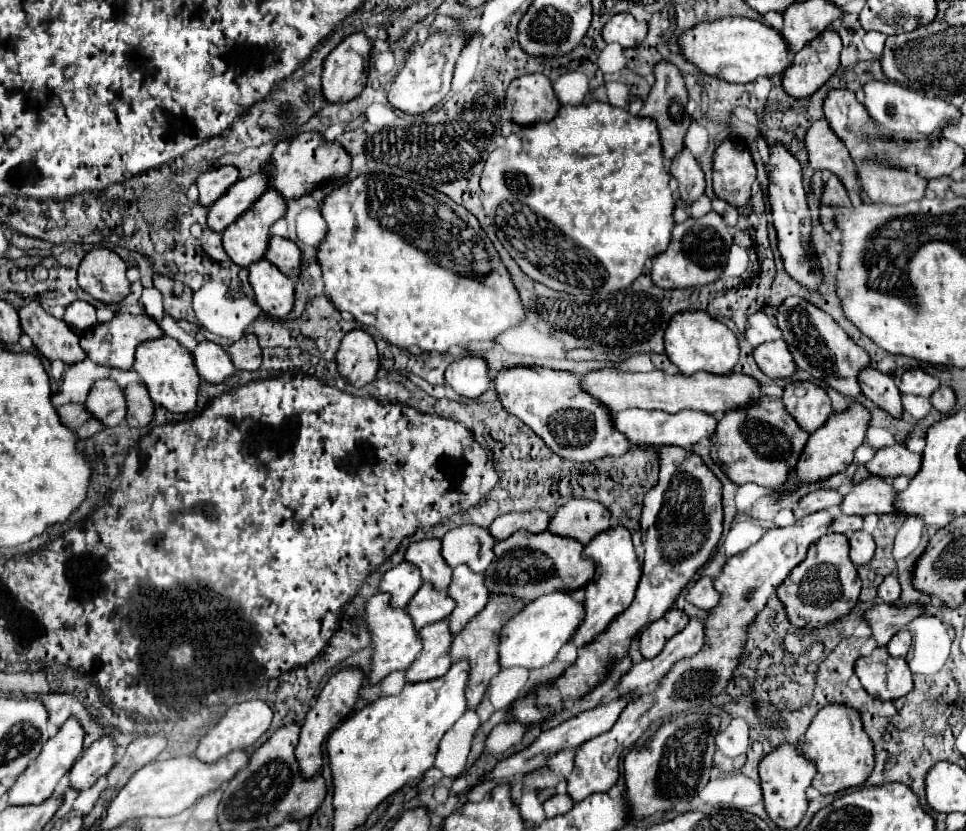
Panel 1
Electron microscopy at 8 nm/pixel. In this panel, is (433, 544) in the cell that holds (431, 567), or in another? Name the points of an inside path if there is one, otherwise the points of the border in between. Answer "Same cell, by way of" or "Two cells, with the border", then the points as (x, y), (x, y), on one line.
Same cell, by way of (430, 556)

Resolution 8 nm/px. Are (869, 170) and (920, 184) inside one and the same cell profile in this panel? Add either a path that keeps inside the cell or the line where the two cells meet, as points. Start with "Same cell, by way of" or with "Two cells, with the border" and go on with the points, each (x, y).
Same cell, by way of (894, 175)

